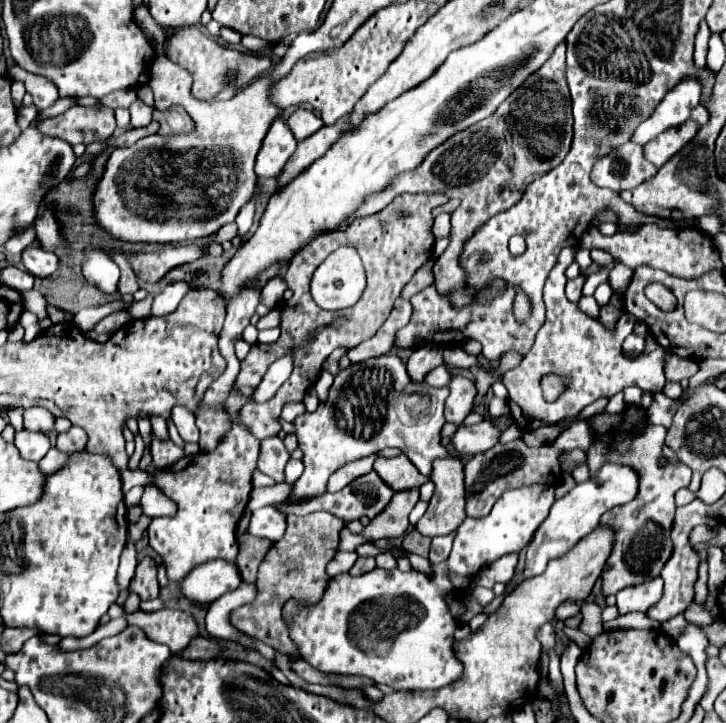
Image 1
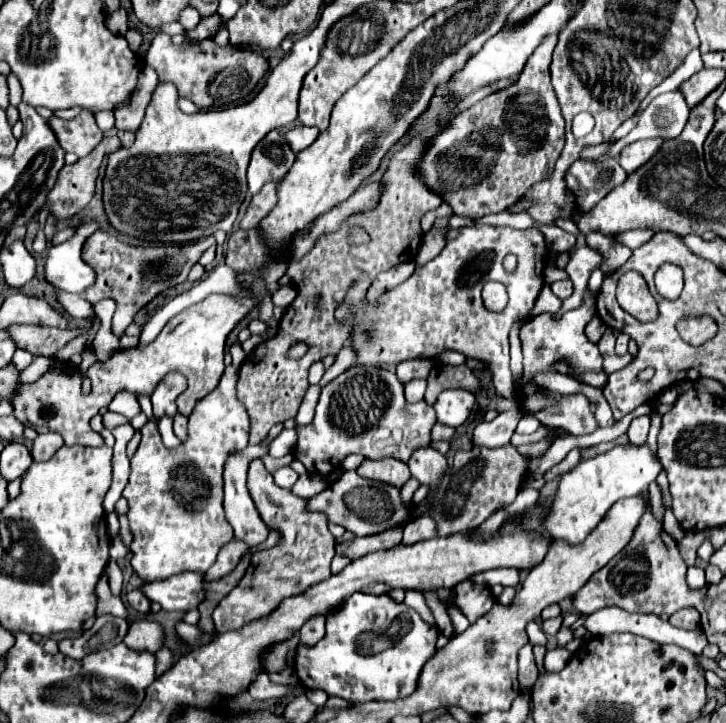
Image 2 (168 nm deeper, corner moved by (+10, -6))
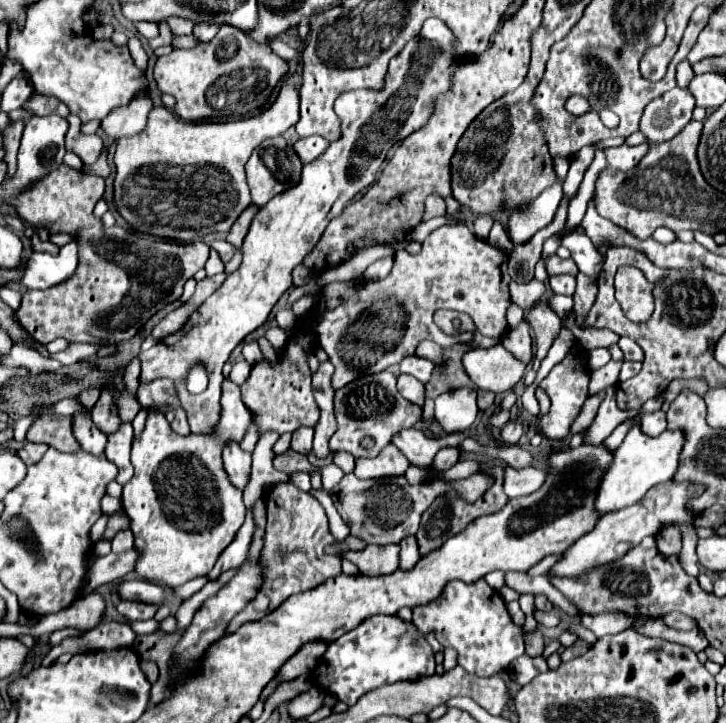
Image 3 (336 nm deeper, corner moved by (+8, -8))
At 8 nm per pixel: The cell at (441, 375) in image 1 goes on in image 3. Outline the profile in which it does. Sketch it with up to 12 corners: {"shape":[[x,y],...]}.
{"shape":[[398,376],[398,390],[406,400],[424,404],[424,384]]}

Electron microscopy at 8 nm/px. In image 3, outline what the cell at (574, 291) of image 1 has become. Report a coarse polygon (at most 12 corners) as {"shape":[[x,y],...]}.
{"shape":[[550,276],[554,294],[572,296],[576,276]]}

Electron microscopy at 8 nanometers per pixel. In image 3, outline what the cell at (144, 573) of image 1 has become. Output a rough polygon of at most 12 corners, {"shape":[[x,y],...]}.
{"shape":[[120,602],[118,614],[130,620],[154,618],[158,606],[144,602]]}

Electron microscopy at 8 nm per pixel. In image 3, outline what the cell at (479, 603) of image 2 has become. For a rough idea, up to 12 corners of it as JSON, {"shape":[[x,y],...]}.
{"shape":[[452,580],[412,608],[458,666],[494,676],[524,654],[522,626],[484,580]]}

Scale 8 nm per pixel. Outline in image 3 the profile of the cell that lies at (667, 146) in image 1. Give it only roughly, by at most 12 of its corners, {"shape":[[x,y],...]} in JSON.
{"shape":[[648,144],[608,148],[606,162],[622,172],[634,168]]}

